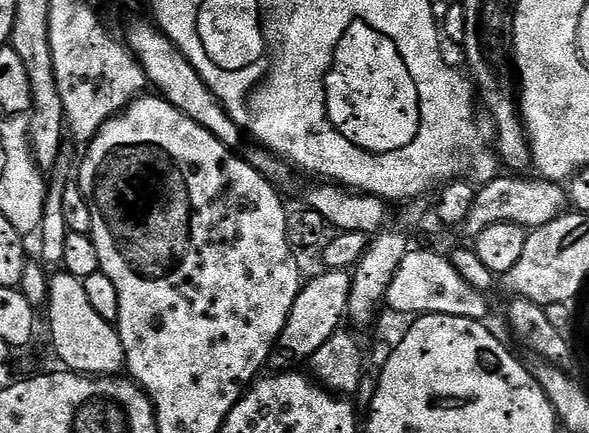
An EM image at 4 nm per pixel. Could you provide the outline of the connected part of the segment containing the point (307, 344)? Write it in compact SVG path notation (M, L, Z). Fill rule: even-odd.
M324 270L321 276L301 287L298 298L294 298L294 306L286 318L286 326L282 330L278 347L270 357L270 364L276 370L296 370L307 365L319 348L327 342L334 333L341 331L348 314L350 302L350 286L352 272Z

